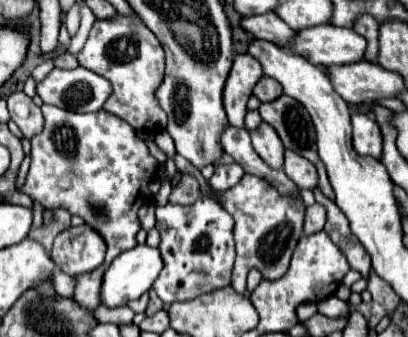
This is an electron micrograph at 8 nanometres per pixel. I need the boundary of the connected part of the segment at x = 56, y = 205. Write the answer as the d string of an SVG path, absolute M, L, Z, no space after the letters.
M42 105L44 129L32 139L32 163L20 193L38 201L44 209L66 209L82 217L108 243L106 261L92 273L76 277L74 301L82 307L100 305L102 275L116 255L136 247L136 233L142 229L138 209L152 203L148 189L158 171L156 157L136 131L108 111L74 113L54 105Z

